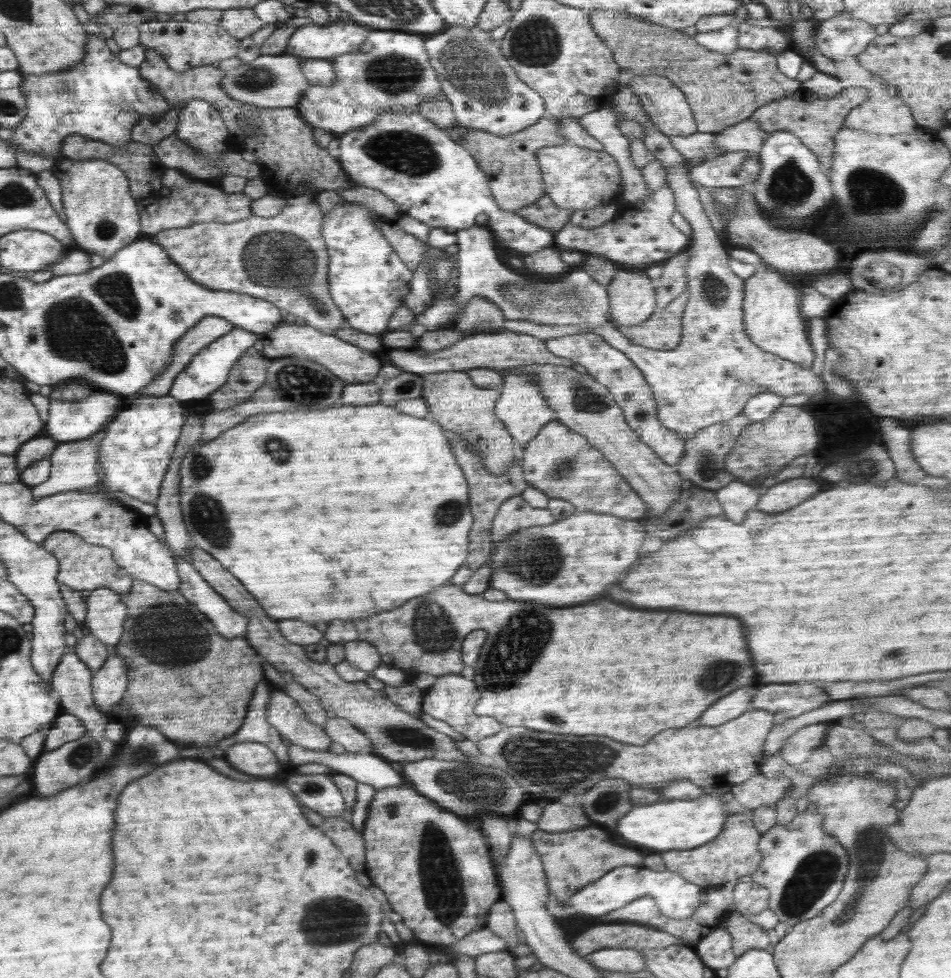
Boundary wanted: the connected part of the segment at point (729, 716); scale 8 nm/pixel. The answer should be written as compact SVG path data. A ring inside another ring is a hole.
M744 688L734 690L732 694L720 698L714 702L698 720L698 726L720 726L725 722L730 722L748 711L751 702L750 694L746 694Z

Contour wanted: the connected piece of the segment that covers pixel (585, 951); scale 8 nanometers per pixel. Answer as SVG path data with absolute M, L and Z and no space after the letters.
M600 923L570 940L570 949L580 957L587 957L604 948L664 949L672 944L686 945L684 939L663 930L638 923Z

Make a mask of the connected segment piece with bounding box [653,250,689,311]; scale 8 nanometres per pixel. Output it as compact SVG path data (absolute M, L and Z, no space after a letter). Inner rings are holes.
M687 250L666 261L660 278L653 279L656 290L656 311L666 308L687 289Z

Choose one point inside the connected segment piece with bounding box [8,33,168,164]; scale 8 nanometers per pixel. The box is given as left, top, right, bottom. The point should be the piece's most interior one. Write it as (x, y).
(103, 98)

